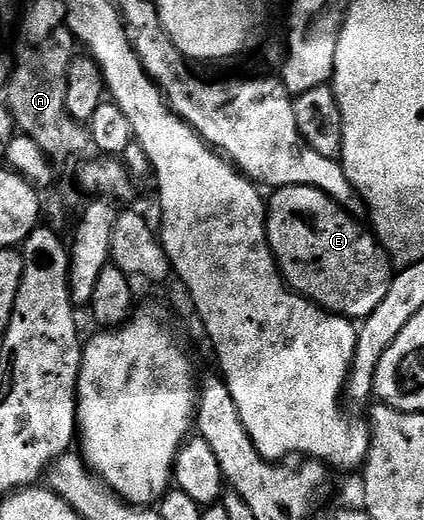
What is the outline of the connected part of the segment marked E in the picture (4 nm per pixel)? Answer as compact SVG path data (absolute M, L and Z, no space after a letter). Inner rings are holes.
M281 187L272 195L275 196L267 203L267 240L287 286L304 299L318 303L324 311L344 315L352 321L369 317L369 313L381 305L393 278L392 264L378 238L366 226L363 228L352 212L340 207L317 189Z

